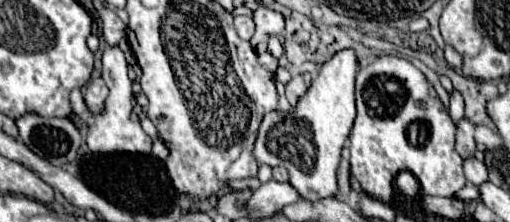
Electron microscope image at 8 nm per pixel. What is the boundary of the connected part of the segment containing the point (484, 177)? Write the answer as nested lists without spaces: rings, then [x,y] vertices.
[[[466,159],[464,161],[464,173],[472,185],[482,185],[488,181],[488,169],[478,159]]]

